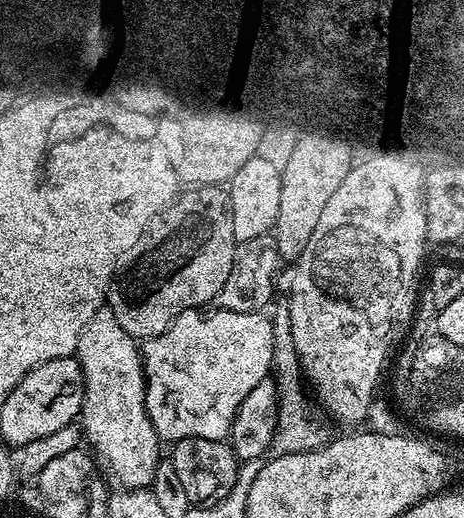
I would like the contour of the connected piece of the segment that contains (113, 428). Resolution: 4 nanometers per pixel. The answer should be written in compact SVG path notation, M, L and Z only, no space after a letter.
M107 305L100 307L98 312L83 326L82 333L79 334L78 345L76 346L75 359L80 363L80 368L84 374L84 410L82 412L82 435L86 440L87 446L90 448L91 454L98 460L99 466L105 467L114 478L120 482L119 486L124 489L148 489L151 488L154 481L154 473L158 469L158 465L162 461L160 455L160 446L162 440L160 435L154 429L154 425L148 416L146 409L146 380L144 377L144 361L142 358L141 348L138 346L137 340L132 339L122 325L118 323L118 319L114 317L113 311Z

